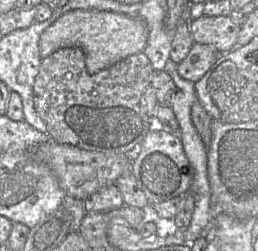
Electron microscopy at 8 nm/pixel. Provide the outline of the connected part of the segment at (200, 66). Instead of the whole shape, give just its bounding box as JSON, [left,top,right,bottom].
[178,43,220,83]

